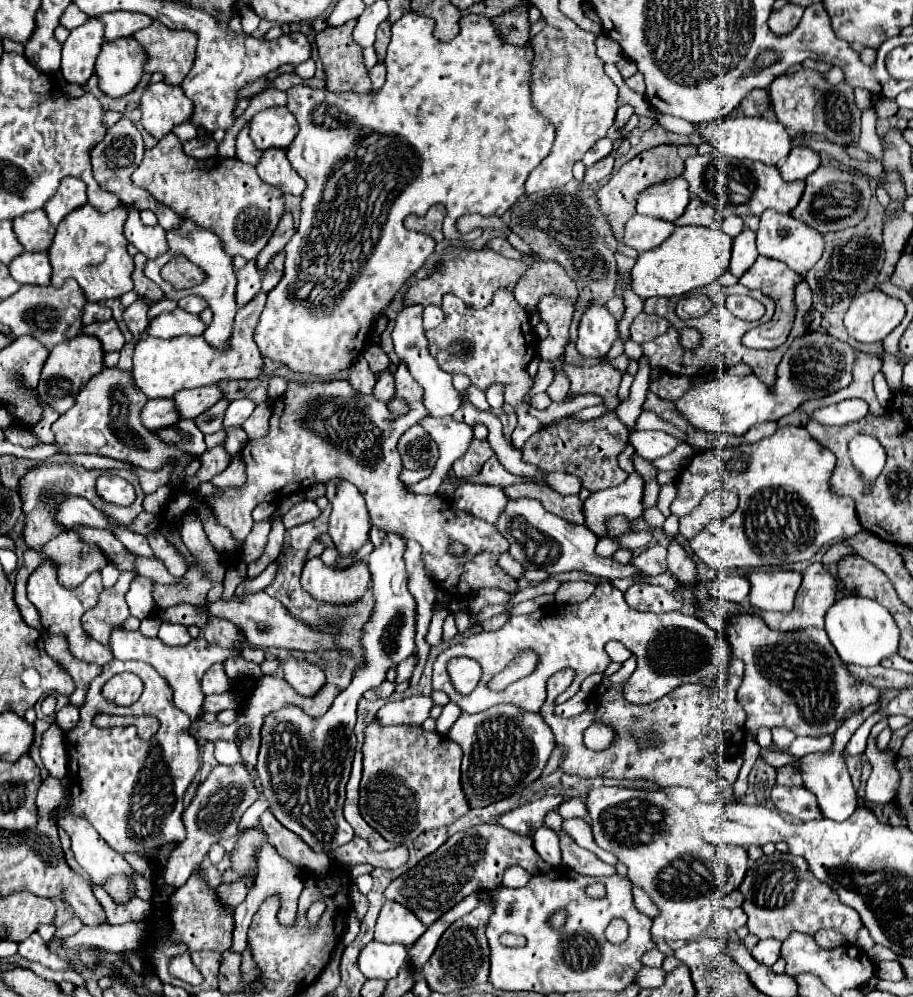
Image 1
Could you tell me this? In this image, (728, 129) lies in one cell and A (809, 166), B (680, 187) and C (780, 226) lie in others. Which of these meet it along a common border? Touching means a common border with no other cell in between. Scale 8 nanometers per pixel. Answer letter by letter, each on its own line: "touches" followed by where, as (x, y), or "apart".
A: touches (787, 156)
B: apart
C: apart

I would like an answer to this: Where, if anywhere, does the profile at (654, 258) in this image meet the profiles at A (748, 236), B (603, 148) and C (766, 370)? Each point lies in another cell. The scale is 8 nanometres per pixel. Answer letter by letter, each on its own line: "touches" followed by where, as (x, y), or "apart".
A: touches (730, 254)
B: apart
C: touches (709, 283)

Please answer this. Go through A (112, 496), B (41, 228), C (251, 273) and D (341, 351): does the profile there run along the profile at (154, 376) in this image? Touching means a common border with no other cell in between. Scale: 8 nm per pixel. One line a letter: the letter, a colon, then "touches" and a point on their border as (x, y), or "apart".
A: apart
B: apart
C: touches (250, 301)
D: touches (256, 325)

